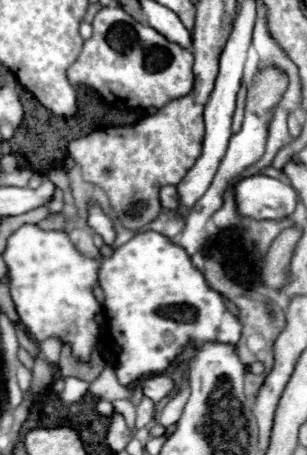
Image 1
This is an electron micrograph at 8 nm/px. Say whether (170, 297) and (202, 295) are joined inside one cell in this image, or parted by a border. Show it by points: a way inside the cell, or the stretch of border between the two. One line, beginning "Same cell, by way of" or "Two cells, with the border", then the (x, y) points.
Same cell, by way of (185, 290)

